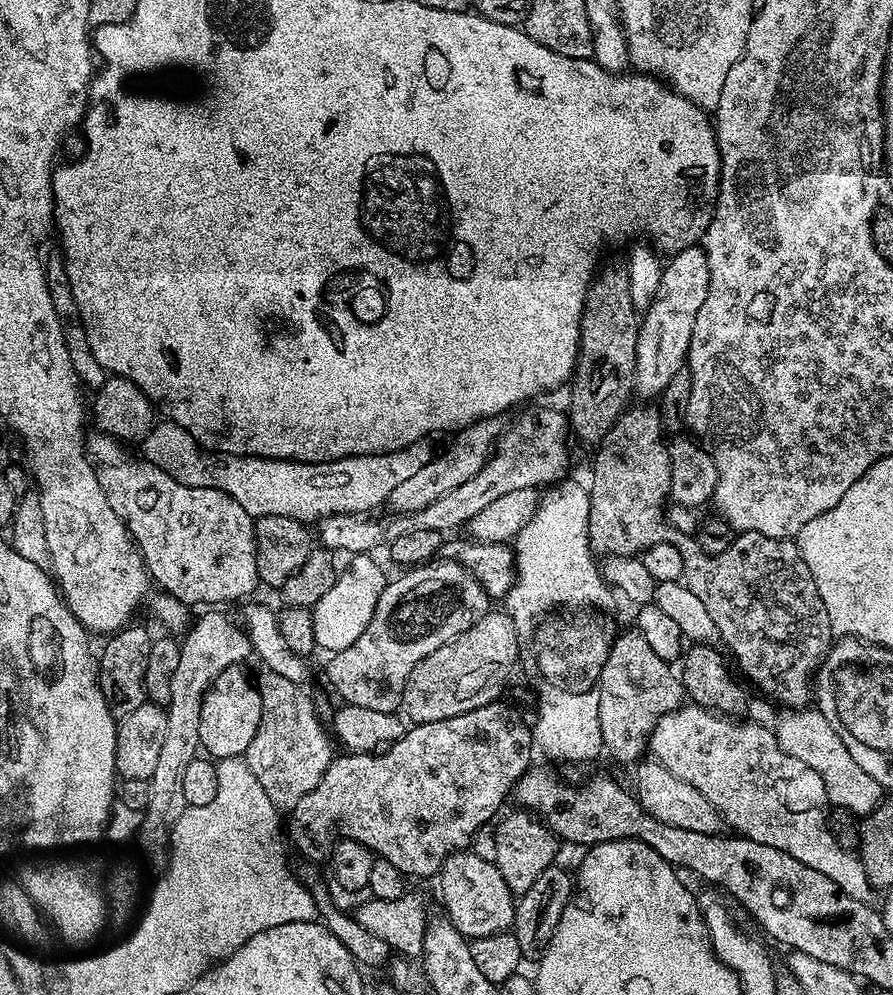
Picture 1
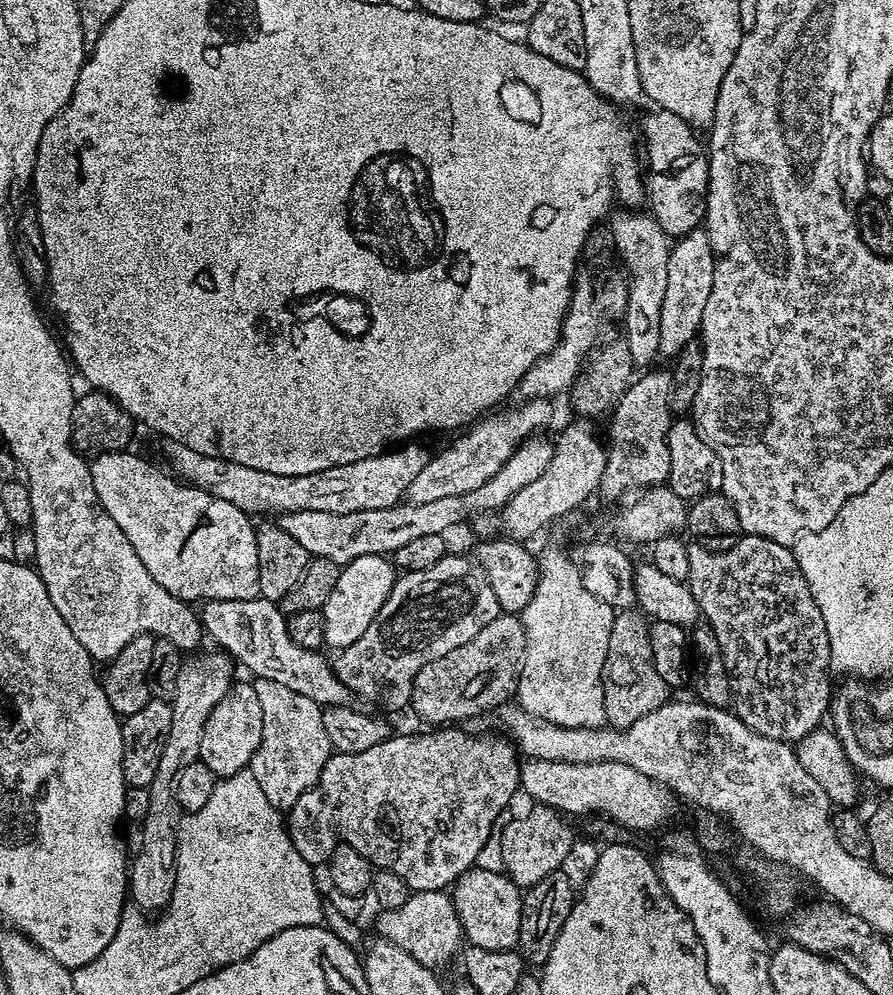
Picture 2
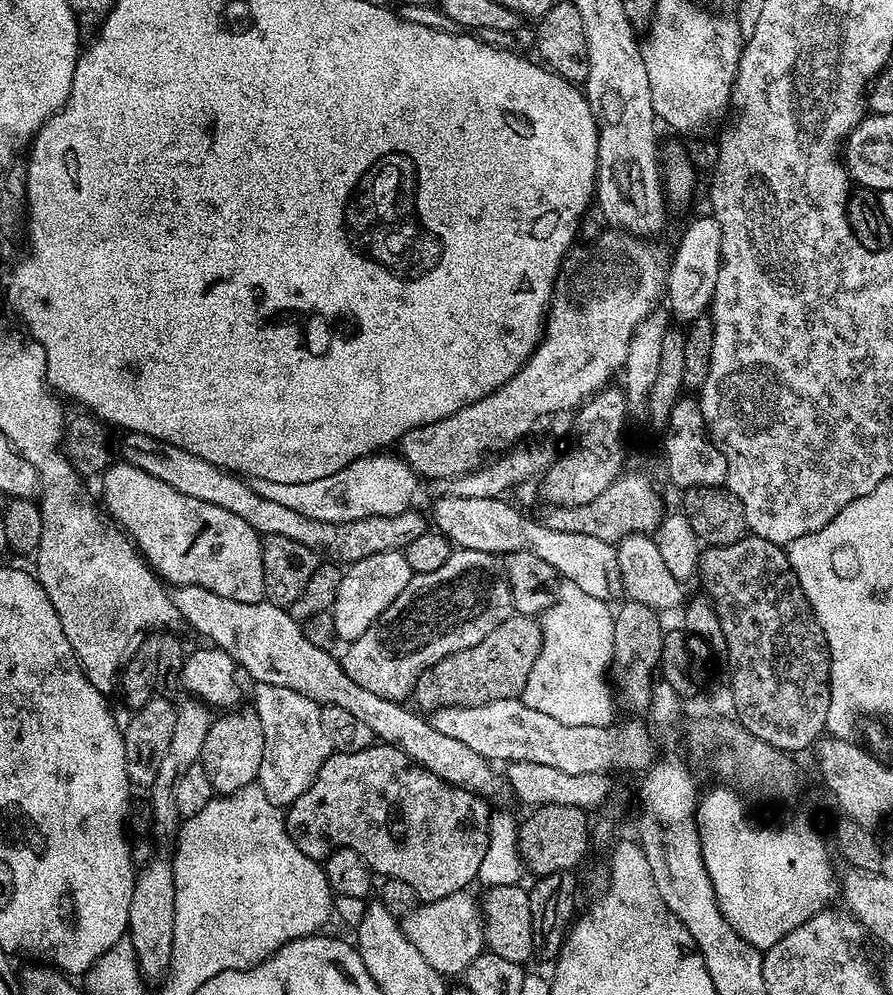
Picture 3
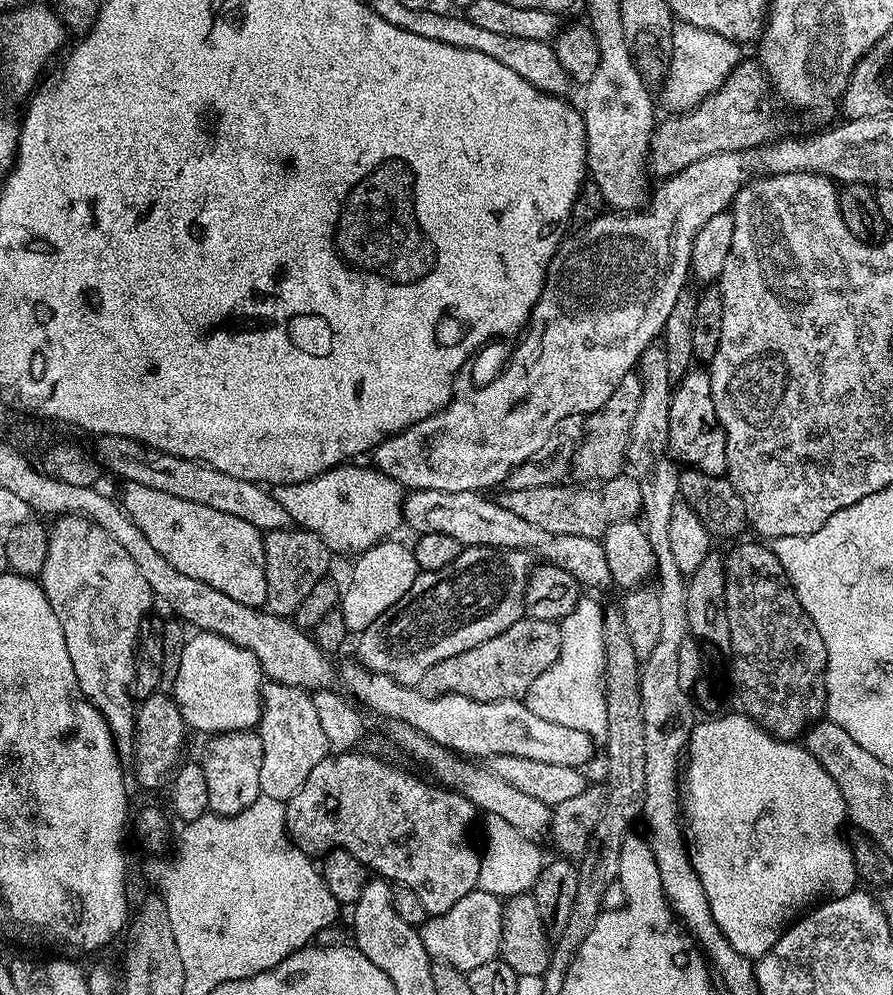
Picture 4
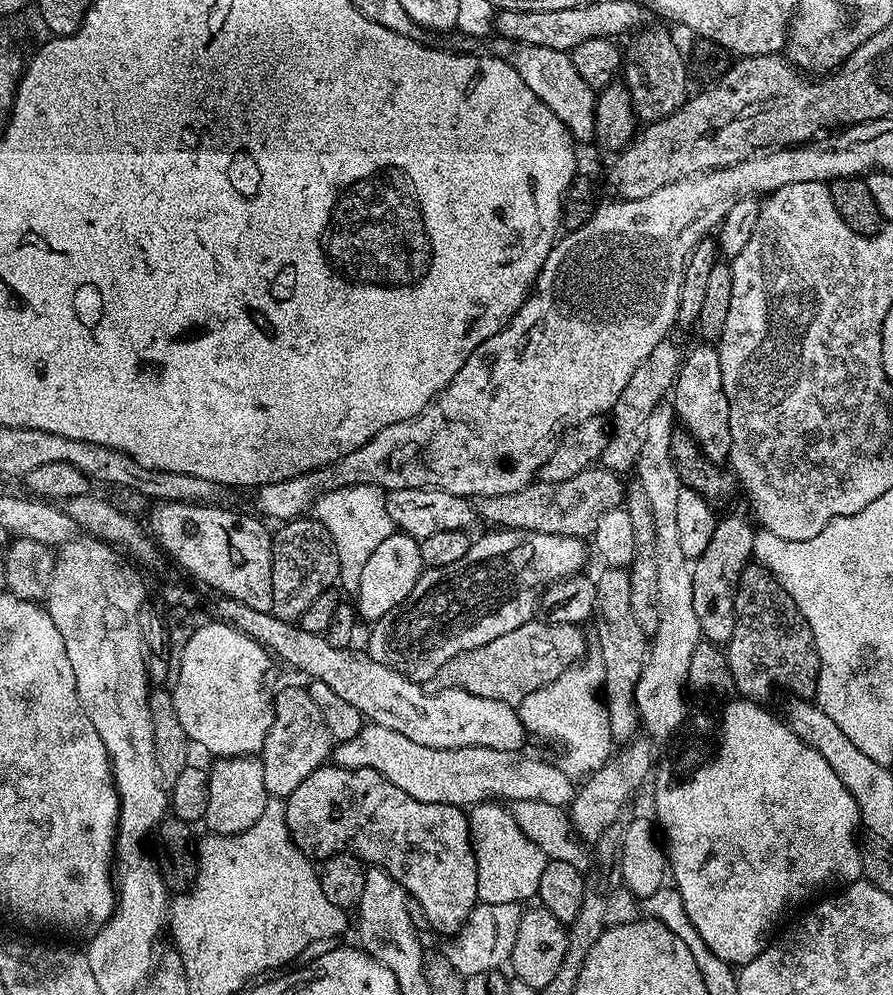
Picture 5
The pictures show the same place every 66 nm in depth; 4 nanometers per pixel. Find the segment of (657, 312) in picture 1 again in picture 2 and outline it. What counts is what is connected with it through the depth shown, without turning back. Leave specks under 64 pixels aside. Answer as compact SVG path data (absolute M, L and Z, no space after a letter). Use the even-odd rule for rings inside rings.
M703 227L687 232L685 236L679 237L671 245L668 261L666 262L666 294L662 297L662 319L658 322L659 355L661 357L675 358L687 343L697 339L702 314L706 311L706 301L710 299L710 290L714 287L715 265L716 255L712 253L712 243Z

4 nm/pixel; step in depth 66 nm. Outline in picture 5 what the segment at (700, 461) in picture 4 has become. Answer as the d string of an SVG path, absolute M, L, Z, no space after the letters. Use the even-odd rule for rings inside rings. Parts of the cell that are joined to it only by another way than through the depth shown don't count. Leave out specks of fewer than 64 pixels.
M700 342L692 353L683 357L680 372L672 385L670 403L676 409L683 431L689 432L696 445L715 464L723 465L728 460L728 451L732 445L730 438L730 414L726 394L722 390L722 362L720 353L711 343Z

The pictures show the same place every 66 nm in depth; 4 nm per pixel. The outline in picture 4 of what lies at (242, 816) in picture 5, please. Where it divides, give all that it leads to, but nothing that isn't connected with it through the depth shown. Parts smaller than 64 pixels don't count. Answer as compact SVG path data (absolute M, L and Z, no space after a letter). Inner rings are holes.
M255 731L216 734L204 748L204 773L206 786L210 786L209 813L233 816L250 806L261 796L262 738Z

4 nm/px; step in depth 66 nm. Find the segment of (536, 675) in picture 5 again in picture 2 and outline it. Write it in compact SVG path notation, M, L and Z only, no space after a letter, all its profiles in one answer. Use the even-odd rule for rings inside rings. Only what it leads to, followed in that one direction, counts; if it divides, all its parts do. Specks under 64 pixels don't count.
M502 614L498 618L494 618L494 622L490 622L490 626L486 626L483 630L478 630L478 634L474 634L474 638L470 638L470 642L464 643L462 646L458 646L458 650L450 650L450 654L442 654L442 658L434 658L434 662L430 662L426 666L422 666L422 670L418 670L418 674L414 678L414 686L412 687L412 703L410 705L411 711L416 711L416 716L420 720L425 720L426 723L432 724L428 726L452 726L457 722L464 722L460 720L468 720L471 716L480 716L483 712L492 712L495 713L497 709L501 706L507 705L509 701L515 697L516 694L516 683L518 682L518 678L520 677L520 663L524 660L524 627L522 626L522 622L520 621L519 615L516 614Z

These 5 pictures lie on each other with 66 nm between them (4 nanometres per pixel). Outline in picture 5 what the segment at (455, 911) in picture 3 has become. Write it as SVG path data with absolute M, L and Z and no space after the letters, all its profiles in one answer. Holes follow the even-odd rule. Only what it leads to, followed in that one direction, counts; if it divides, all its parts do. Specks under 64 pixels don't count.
M477 903L459 932L445 943L448 945L443 946L442 953L465 978L503 969L512 959L521 915L520 904Z

